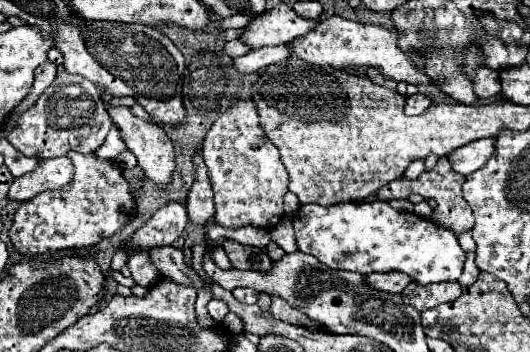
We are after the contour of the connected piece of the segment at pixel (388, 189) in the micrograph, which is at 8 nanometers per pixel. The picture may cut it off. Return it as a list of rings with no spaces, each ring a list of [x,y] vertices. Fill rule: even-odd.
[[[440,157],[436,167],[432,171],[422,173],[418,179],[408,180],[394,179],[390,185],[384,185],[378,191],[378,199],[406,199],[410,194],[419,194],[424,199],[434,199],[436,201],[436,209],[432,213],[432,221],[440,227],[448,227],[454,233],[462,233],[462,231],[470,231],[474,225],[474,215],[470,215],[470,207],[462,197],[462,183],[466,181],[466,177],[462,177],[460,173],[454,173],[450,161],[446,161],[446,157]]]

